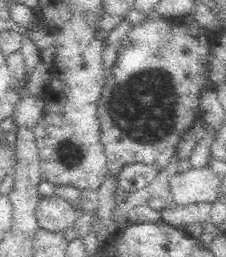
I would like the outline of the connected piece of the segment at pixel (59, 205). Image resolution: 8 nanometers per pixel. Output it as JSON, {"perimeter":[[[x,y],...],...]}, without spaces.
{"perimeter":[[[55,194],[41,197],[36,210],[38,226],[53,231],[63,232],[73,227],[77,219],[72,203]]]}

